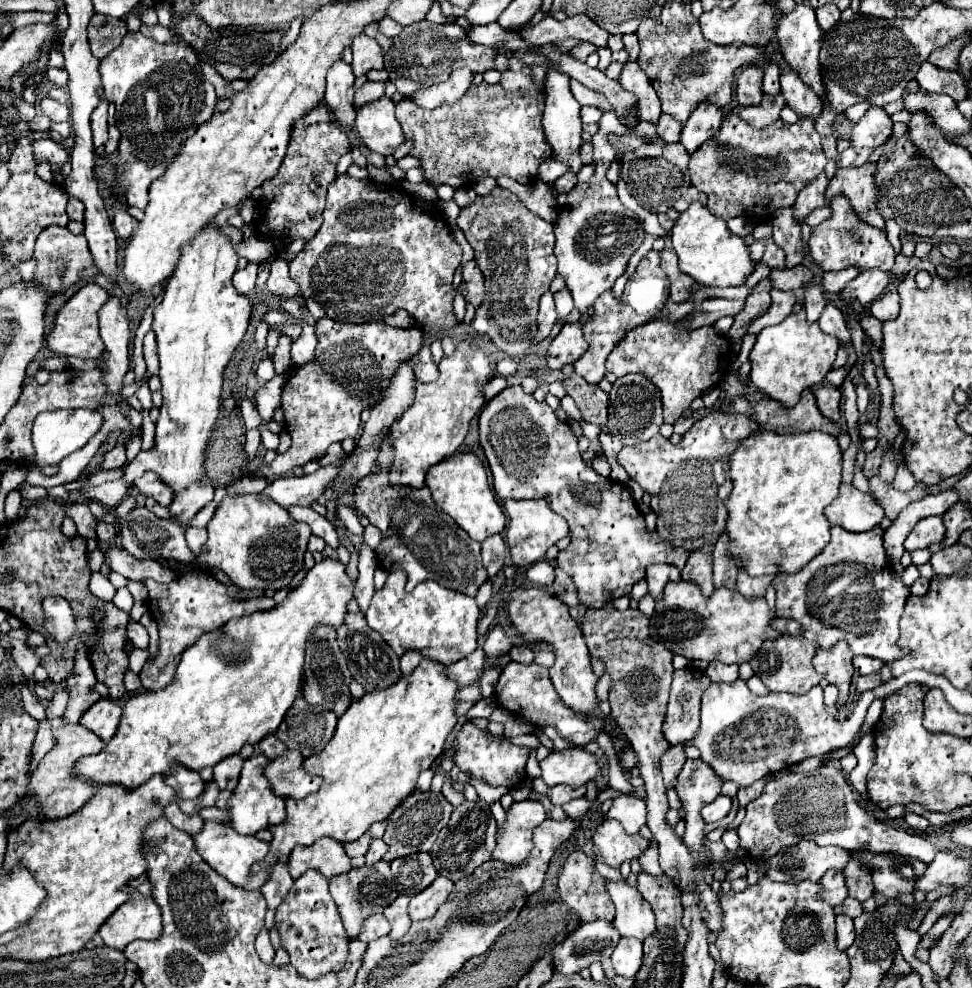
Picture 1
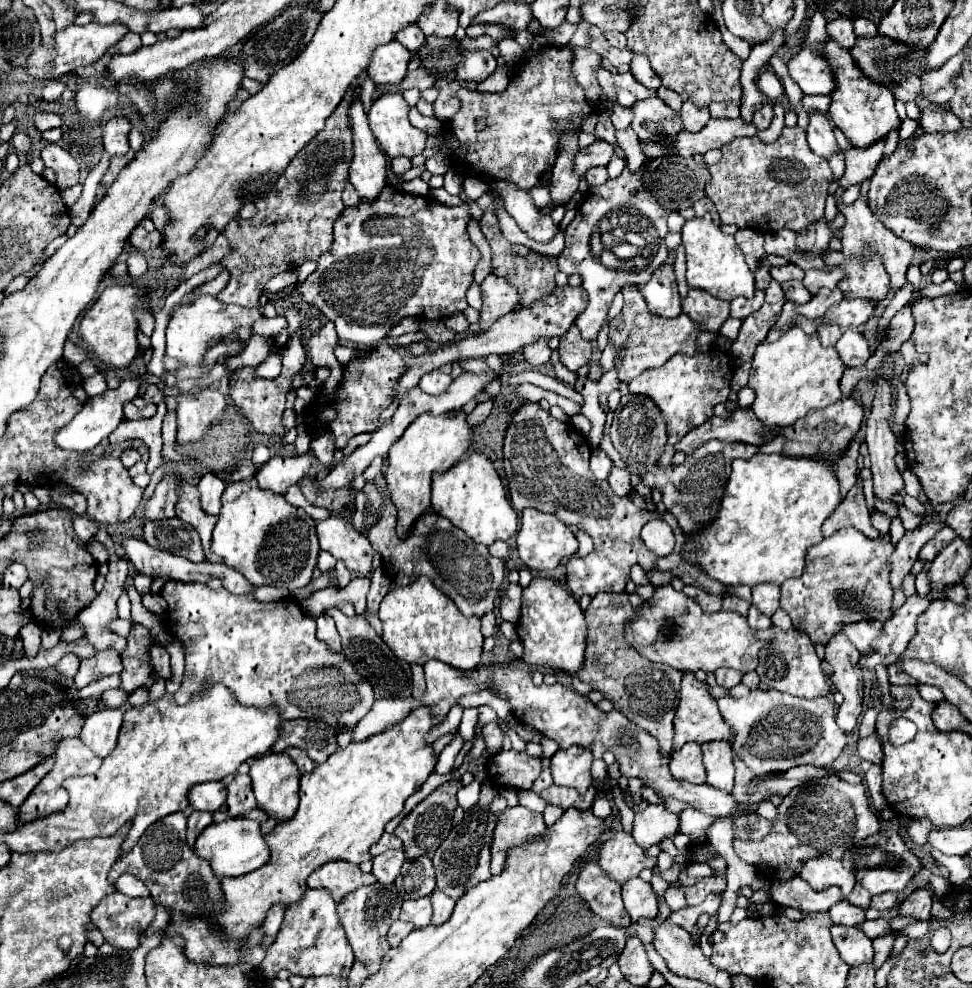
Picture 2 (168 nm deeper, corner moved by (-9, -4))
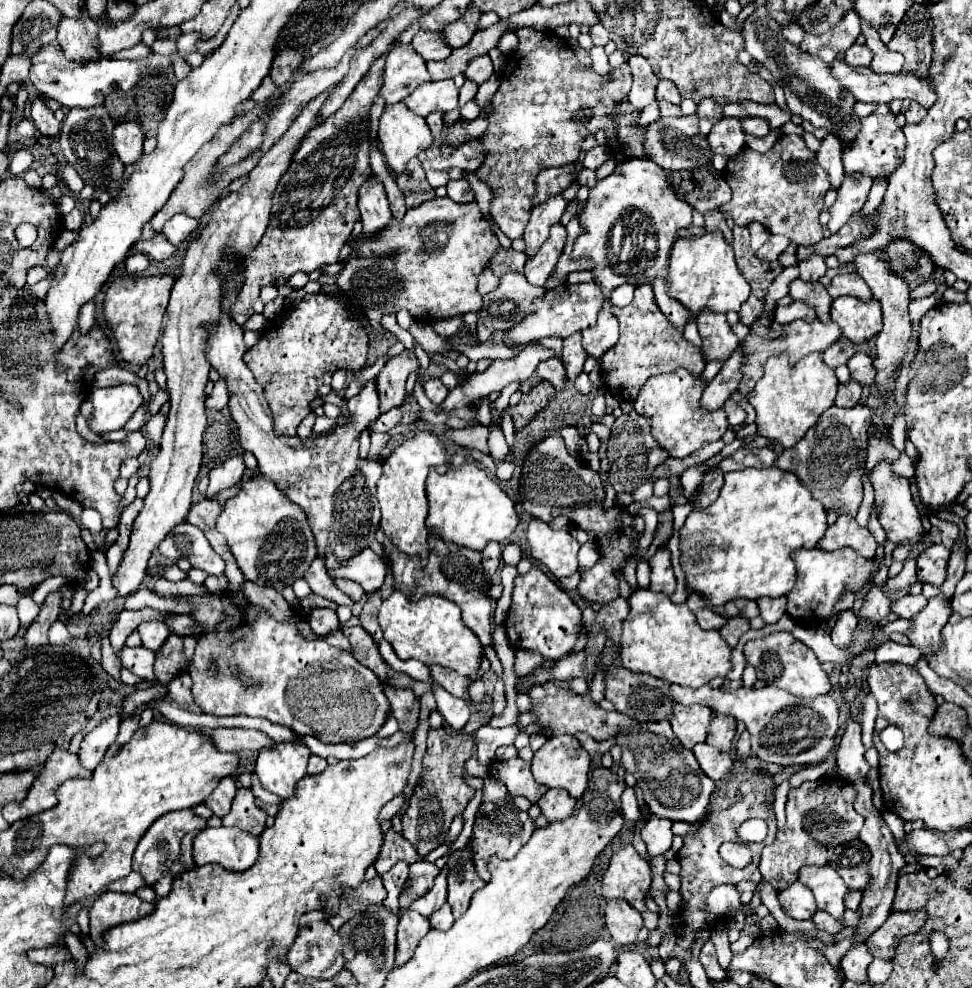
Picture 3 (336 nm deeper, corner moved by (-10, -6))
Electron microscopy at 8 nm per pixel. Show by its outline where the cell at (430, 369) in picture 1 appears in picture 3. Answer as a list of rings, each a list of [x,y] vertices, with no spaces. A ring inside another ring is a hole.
[[[429,378],[423,386],[425,386],[427,398],[429,398],[433,404],[441,404],[441,402],[445,400],[447,392],[449,392],[449,390],[443,386],[443,382],[441,382],[439,378]]]

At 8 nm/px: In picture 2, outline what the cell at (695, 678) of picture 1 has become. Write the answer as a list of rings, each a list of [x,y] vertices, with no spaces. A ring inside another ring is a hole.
[[[684,674],[682,688],[680,688],[680,704],[678,704],[676,716],[674,716],[674,750],[680,750],[690,740],[694,740],[698,744],[704,744],[708,740],[728,740],[728,742],[732,742],[734,740],[734,730],[730,728],[730,724],[726,724],[722,720],[718,704],[710,696],[706,684],[696,680],[694,674]]]

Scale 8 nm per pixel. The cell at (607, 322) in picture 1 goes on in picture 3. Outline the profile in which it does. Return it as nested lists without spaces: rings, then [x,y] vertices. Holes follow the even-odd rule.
[[[655,278],[655,280],[651,282],[651,286],[653,286],[653,294],[655,294],[655,302],[657,302],[659,310],[667,316],[667,320],[669,320],[677,330],[683,332],[683,326],[685,326],[685,322],[687,322],[687,318],[689,318],[689,310],[687,310],[681,302],[673,300],[673,298],[667,294],[667,280],[665,280],[665,278]]]

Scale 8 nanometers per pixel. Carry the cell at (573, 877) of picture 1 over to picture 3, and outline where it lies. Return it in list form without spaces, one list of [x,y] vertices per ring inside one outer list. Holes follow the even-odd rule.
[[[607,900],[605,924],[611,938],[617,944],[633,944],[643,926],[643,920],[641,920],[641,914],[629,902]]]

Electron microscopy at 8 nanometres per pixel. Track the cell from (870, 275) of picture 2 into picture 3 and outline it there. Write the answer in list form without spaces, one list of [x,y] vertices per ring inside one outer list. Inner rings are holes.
[[[835,298],[831,304],[831,318],[843,330],[843,338],[853,344],[861,344],[871,336],[879,334],[881,324],[881,306],[877,298],[871,302],[859,302],[859,298]]]

